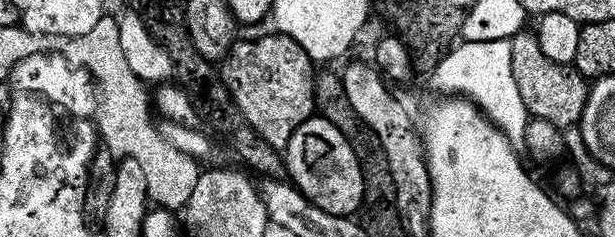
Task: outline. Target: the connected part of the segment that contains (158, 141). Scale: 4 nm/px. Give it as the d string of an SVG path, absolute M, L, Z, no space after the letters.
M103 18L92 33L61 40L61 54L79 68L85 68L100 88L100 102L96 114L98 131L106 142L105 150L119 160L135 159L144 169L146 193L151 204L171 213L181 212L189 205L200 174L199 160L177 151L150 120L152 95L147 84L136 73L123 65L124 50L120 45L120 27L117 18Z

